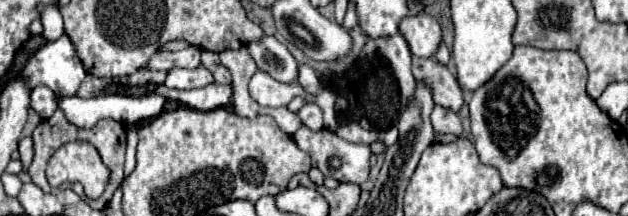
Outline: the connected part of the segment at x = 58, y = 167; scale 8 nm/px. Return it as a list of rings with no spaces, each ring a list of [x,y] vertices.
[[[73,141],[73,143],[61,145],[47,163],[47,181],[51,187],[59,187],[65,181],[71,181],[71,183],[79,181],[85,187],[85,195],[89,199],[97,199],[105,191],[109,183],[109,175],[111,171],[103,165],[97,149],[87,141]]]

